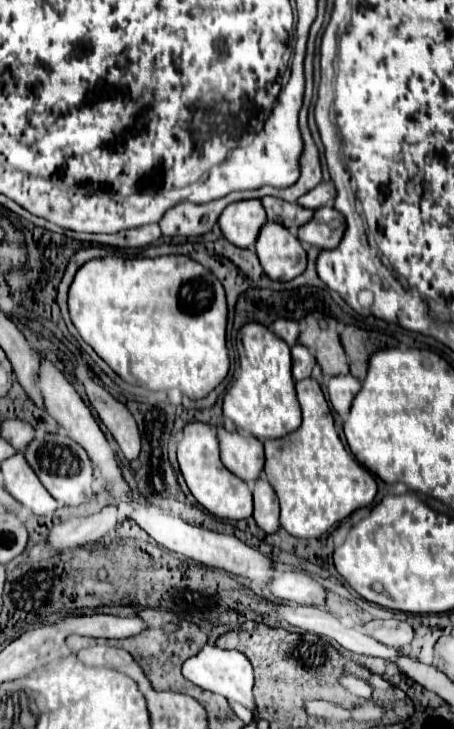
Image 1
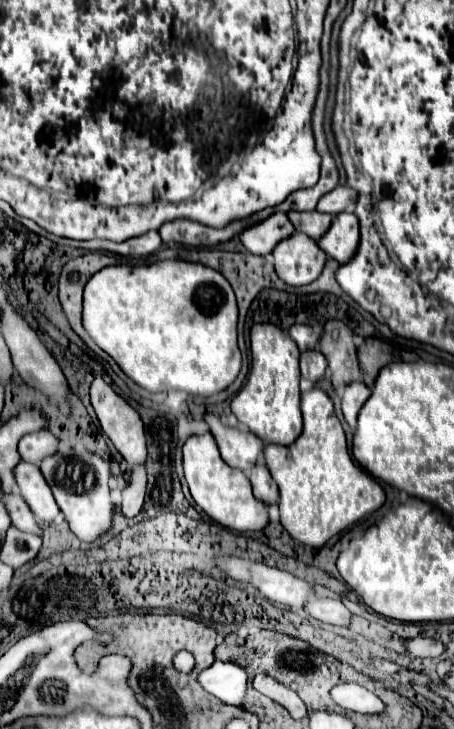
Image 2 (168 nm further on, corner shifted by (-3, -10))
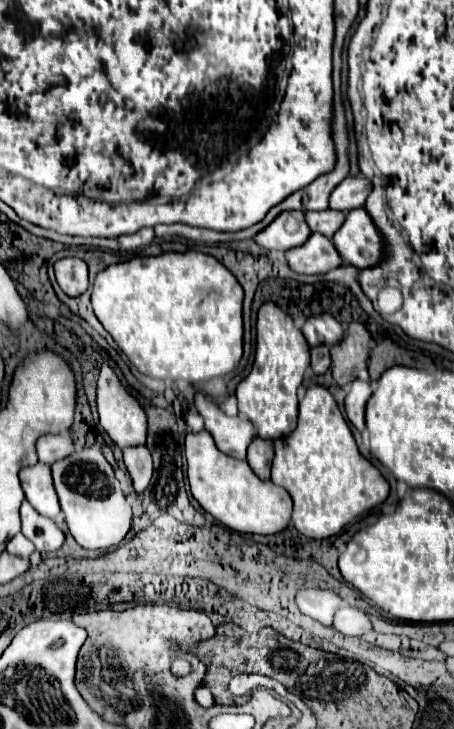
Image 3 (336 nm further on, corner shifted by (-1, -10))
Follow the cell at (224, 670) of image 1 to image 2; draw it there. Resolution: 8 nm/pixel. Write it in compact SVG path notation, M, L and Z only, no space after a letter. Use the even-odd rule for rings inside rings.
M214 660L214 664L198 674L200 686L220 702L242 706L248 692L248 674L236 662Z

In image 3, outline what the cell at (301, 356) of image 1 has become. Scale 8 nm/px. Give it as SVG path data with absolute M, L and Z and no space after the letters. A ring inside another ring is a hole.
M328 346L312 348L312 370L316 374L324 374L330 368L330 350Z

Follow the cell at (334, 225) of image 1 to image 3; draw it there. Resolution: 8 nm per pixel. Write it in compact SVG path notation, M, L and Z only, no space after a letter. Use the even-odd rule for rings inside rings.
M356 208L346 214L346 222L332 238L340 256L356 268L372 268L386 256L382 232L372 224L366 208Z

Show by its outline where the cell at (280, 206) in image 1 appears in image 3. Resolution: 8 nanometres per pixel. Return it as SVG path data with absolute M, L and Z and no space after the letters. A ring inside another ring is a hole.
M322 210L322 212L306 212L306 222L312 232L320 232L328 238L334 236L334 232L344 224L346 212L338 210Z

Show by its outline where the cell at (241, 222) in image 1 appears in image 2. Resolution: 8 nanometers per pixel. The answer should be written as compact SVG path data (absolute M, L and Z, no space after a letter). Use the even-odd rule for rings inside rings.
M274 212L272 216L268 216L266 220L244 228L240 232L240 242L242 246L256 254L256 256L268 256L274 248L274 244L278 244L282 238L290 236L294 232L292 224L288 224L288 218L284 212Z

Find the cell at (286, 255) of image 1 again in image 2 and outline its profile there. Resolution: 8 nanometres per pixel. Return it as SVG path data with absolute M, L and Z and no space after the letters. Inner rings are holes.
M294 232L276 244L272 260L282 282L288 286L306 286L320 276L326 254L312 238L304 236L302 232Z

